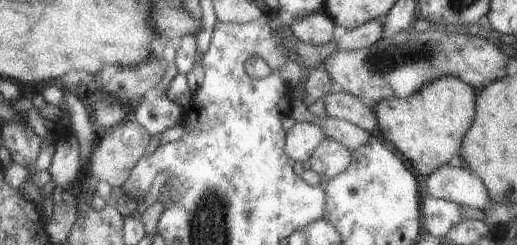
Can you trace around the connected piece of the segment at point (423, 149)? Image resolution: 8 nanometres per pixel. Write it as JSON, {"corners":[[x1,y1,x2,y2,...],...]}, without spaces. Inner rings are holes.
{"corners":[[440,76,436,80,430,80,428,84,420,86,420,90,410,94,408,98,388,98,388,100,376,102,372,107,366,106,358,98,339,90,326,94,323,100,324,110,328,117,343,119,370,134,372,130,376,130,382,135,384,141,390,142,392,147,410,162,414,168,414,173,421,176,432,174,434,170,438,170,440,166,444,166,448,162,459,162,460,142,462,142,466,130,470,128,472,116,474,116,474,112,472,112,474,110,474,104,472,104,474,102,474,90,454,76]]}

